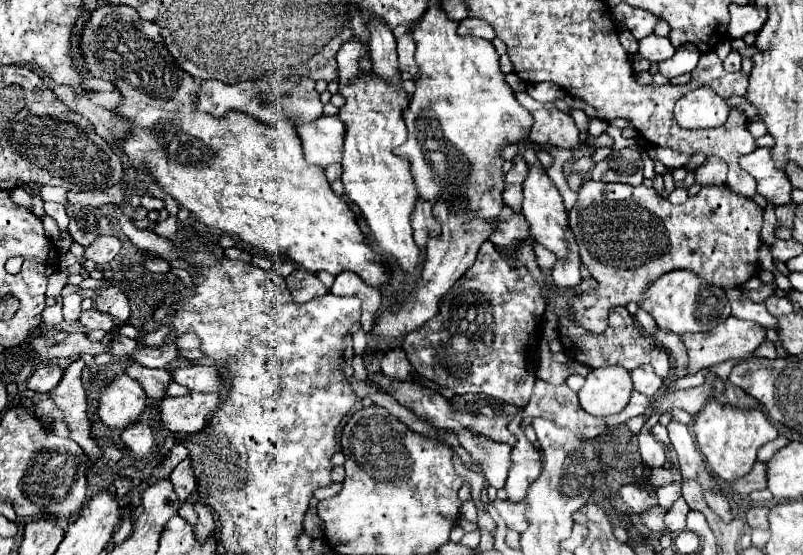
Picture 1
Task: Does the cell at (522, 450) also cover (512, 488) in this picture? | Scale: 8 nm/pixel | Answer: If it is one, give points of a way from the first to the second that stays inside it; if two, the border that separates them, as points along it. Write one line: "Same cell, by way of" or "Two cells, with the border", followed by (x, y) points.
Same cell, by way of (522, 469)

